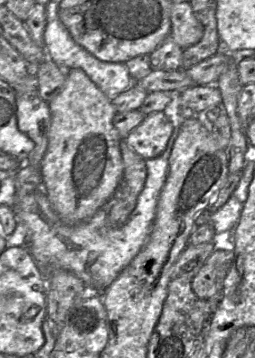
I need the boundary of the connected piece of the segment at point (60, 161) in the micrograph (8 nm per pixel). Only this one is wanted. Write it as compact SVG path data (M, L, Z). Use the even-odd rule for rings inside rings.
M80 68L65 71L65 83L59 94L48 104L51 124L46 152L39 171L42 188L62 222L75 225L91 218L112 196L123 175L123 161L120 152L122 141L113 125L116 109L112 101L92 82Z

